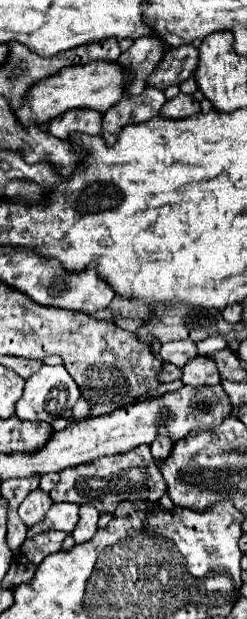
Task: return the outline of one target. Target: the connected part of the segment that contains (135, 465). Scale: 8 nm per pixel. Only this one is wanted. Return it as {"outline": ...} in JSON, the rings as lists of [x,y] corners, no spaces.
{"outline":[[[140,445],[122,455],[100,457],[92,463],[84,463],[84,465],[76,465],[72,469],[60,471],[60,481],[50,491],[50,497],[54,503],[58,503],[58,501],[68,501],[68,503],[76,503],[76,505],[90,503],[100,513],[114,513],[118,503],[122,503],[122,501],[144,501],[144,503],[156,507],[164,493],[166,493],[166,481],[164,481],[160,469],[154,465],[150,447]]]}

